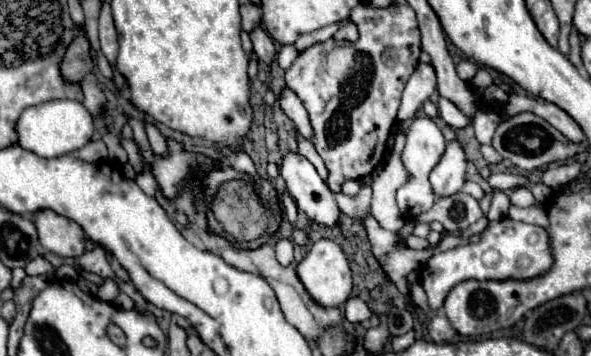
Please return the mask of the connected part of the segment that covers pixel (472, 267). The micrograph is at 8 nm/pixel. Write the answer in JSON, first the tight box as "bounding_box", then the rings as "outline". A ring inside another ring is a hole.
{"bounding_box":[419,220,553,310],"outline":[[[499,220],[491,222],[489,230],[483,232],[481,242],[477,244],[465,244],[457,246],[445,252],[433,254],[419,270],[419,282],[425,288],[425,294],[429,298],[431,310],[439,310],[443,306],[443,300],[447,292],[469,278],[475,280],[505,280],[505,278],[535,278],[543,272],[547,272],[553,264],[551,252],[549,252],[549,236],[547,230],[535,224],[515,222],[515,220]]]}

